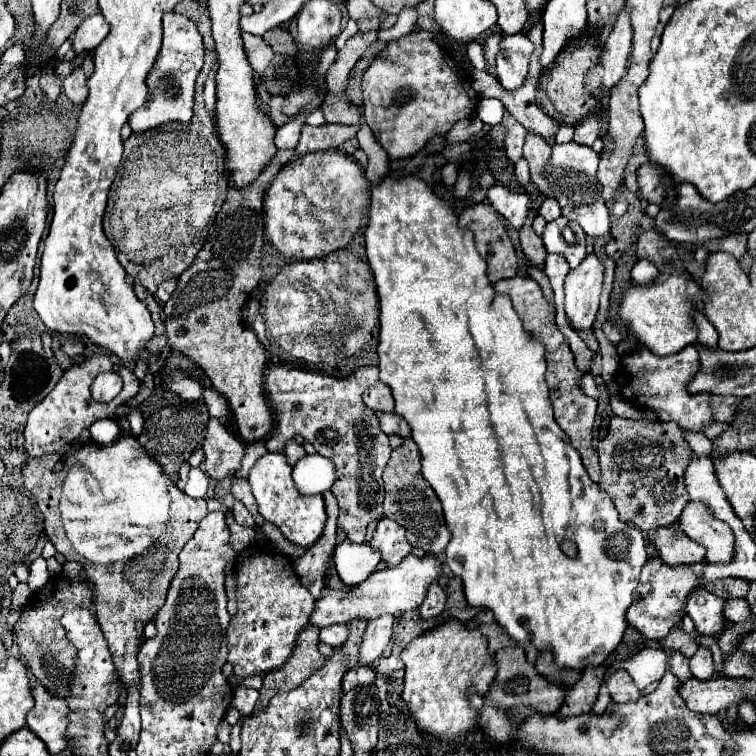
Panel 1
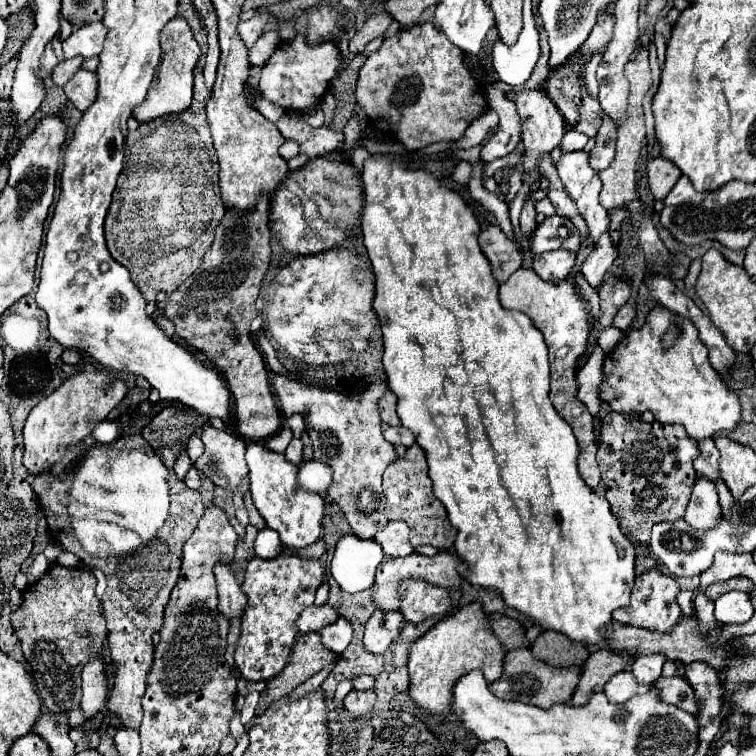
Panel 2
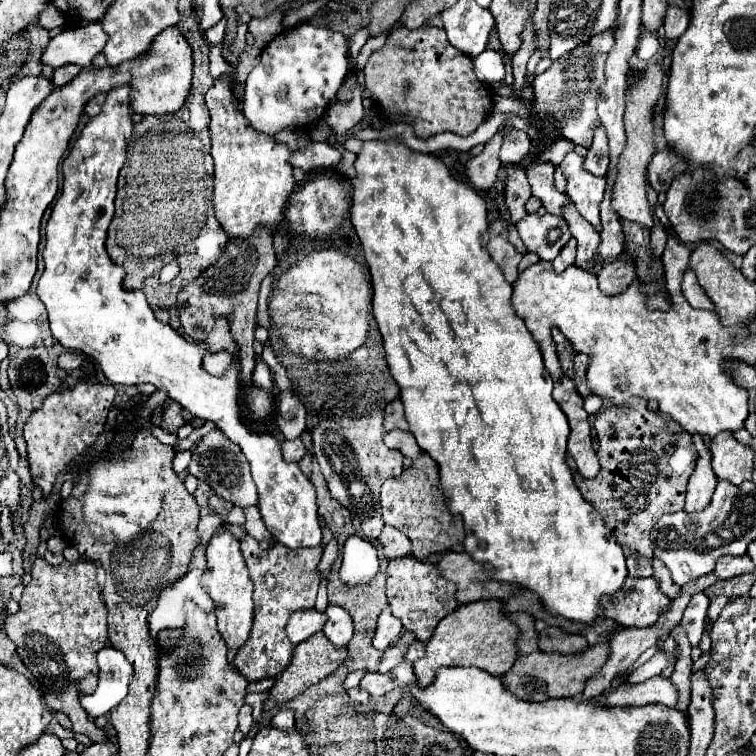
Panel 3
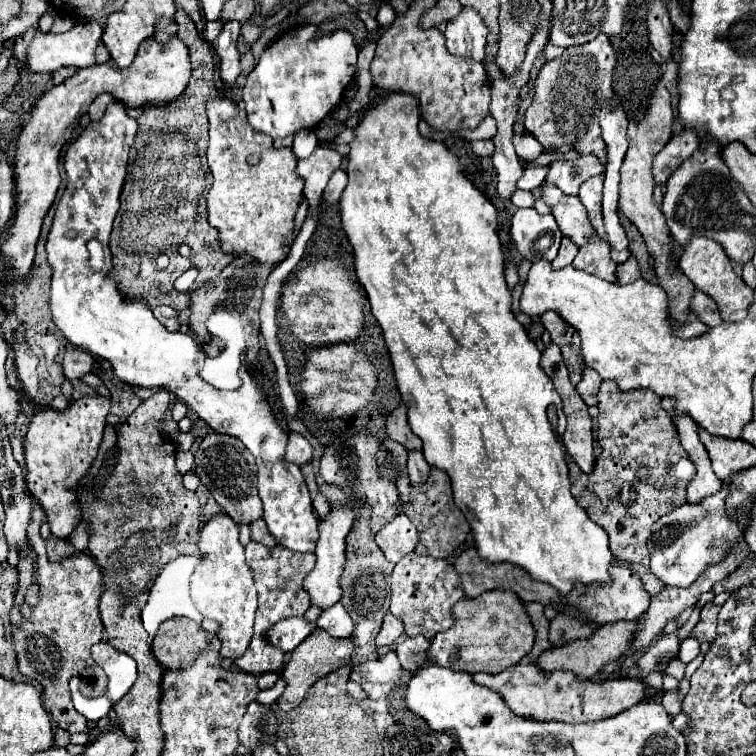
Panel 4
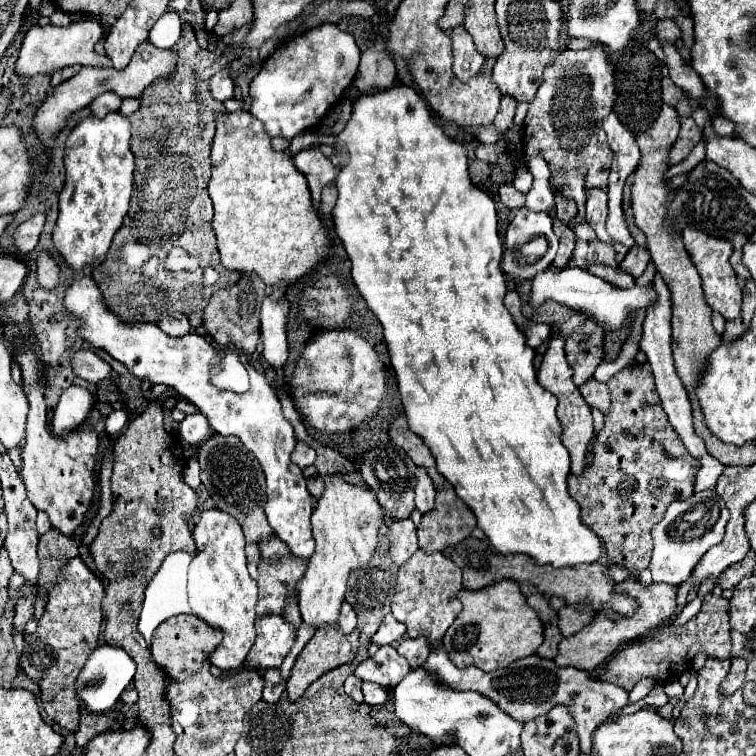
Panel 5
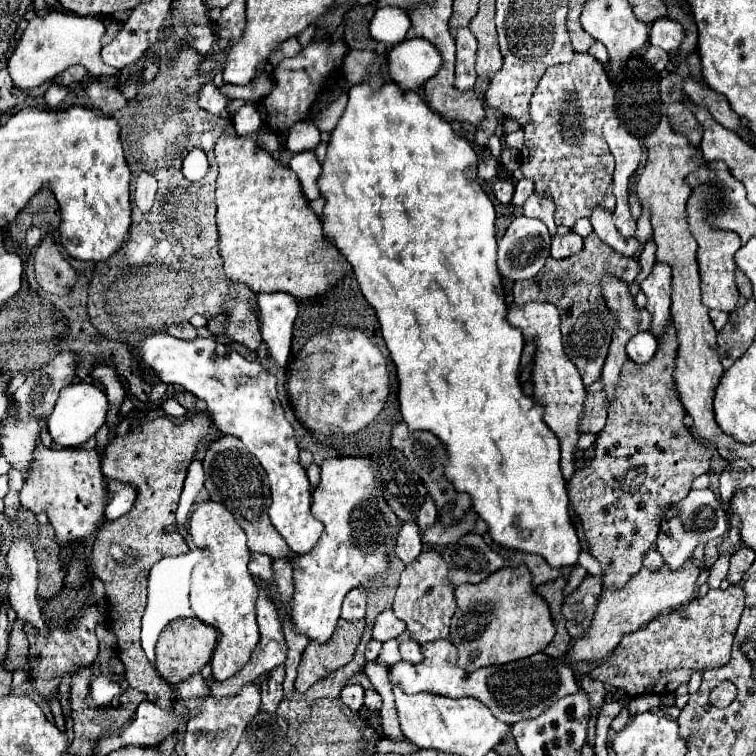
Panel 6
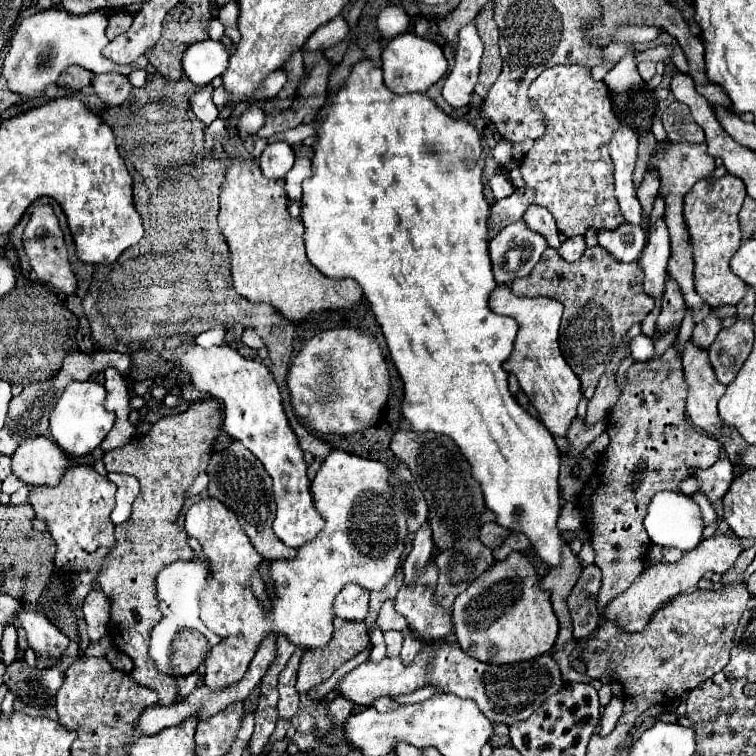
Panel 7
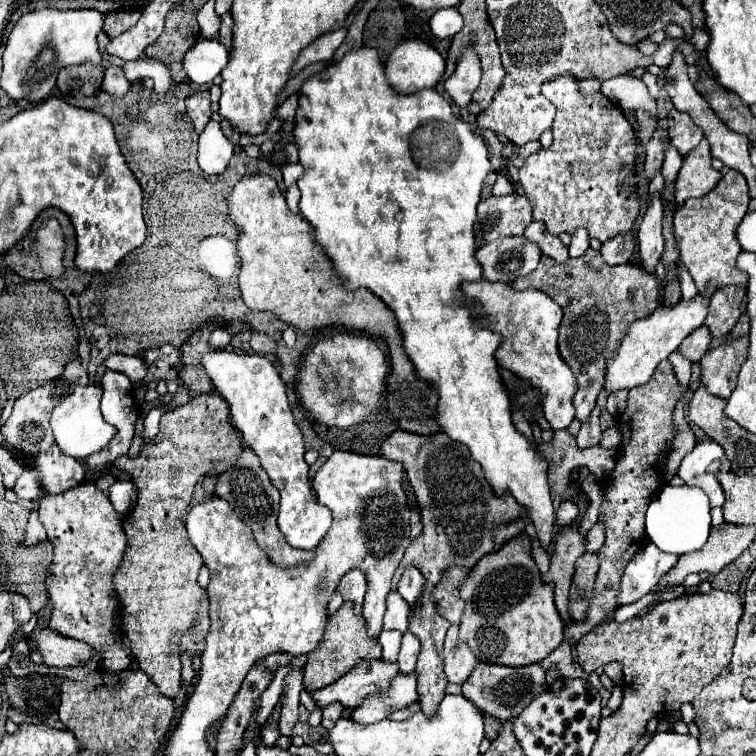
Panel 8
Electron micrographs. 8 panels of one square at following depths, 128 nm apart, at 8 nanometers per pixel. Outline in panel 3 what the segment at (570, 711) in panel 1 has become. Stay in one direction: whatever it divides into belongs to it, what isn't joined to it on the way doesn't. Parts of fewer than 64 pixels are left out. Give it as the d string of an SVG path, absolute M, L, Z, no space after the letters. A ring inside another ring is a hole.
M708 574L708 576L700 576L700 580L694 580L692 584L688 584L688 586L684 586L682 590L680 590L680 594L676 596L676 598L672 598L670 600L670 606L668 606L668 612L664 614L664 616L660 616L660 620L656 622L656 624L652 624L652 626L648 626L648 628L636 628L636 626L630 626L630 628L624 628L624 630L620 630L616 636L612 636L612 640L610 640L610 658L606 660L606 664L604 664L604 668L594 676L594 678L590 678L588 682L586 682L586 688L584 688L584 692L582 692L582 700L588 700L588 698L594 698L594 696L598 696L598 694L604 694L606 690L610 690L610 682L614 682L616 680L616 676L618 674L624 674L624 672L628 672L626 668L632 668L634 666L634 662L650 648L650 646L654 646L658 640L662 640L668 632L672 632L672 628L674 626L678 626L680 624L680 620L682 620L682 614L684 614L684 610L686 610L686 606L688 606L688 602L690 602L690 598L696 594L696 592L704 592L706 588L710 588L712 584L716 584L718 582L718 578L716 578L716 574Z

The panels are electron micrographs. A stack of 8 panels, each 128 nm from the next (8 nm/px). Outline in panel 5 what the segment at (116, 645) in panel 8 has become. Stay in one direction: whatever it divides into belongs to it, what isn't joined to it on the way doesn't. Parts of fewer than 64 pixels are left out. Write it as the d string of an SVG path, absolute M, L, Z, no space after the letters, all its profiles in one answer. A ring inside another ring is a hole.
M22 348L22 352L16 356L16 362L22 368L22 386L30 402L26 442L22 446L22 480L26 486L26 496L36 510L44 510L50 516L50 522L58 532L70 536L84 522L94 498L94 466L98 452L98 436L90 428L80 428L70 436L52 436L46 422L46 406L40 382L42 364L28 348Z

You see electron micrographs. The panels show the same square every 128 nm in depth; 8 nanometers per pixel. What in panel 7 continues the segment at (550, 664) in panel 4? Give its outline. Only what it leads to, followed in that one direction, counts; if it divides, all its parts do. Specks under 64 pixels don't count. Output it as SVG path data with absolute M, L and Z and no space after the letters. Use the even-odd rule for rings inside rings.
M716 530L714 536L702 540L692 552L684 554L678 562L674 562L674 564L654 564L646 572L642 572L634 580L634 584L630 588L626 588L626 592L622 592L616 600L612 600L608 604L608 608L604 610L604 618L620 624L620 628L626 630L626 632L640 632L660 606L670 602L680 592L688 592L690 588L696 590L696 584L706 574L706 570L714 570L718 574L724 574L736 562L736 558L740 556L742 550L744 548L740 546L740 538L734 532L728 530L724 534L724 532Z

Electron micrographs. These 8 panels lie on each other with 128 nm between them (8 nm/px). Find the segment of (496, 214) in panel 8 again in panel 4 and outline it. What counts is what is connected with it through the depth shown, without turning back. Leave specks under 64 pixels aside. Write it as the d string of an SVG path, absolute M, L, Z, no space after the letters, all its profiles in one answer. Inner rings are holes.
M530 166L524 170L522 178L516 182L516 186L520 190L534 190L538 186L542 186L544 182L544 176L546 176L546 168L544 166Z

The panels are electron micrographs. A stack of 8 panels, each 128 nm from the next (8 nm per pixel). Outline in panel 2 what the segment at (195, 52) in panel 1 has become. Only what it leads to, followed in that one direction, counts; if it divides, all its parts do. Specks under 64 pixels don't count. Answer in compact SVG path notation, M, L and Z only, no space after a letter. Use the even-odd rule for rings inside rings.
M172 18L160 32L160 44L162 44L162 60L156 68L148 96L142 104L138 104L134 108L134 118L138 122L150 122L150 120L160 118L164 114L180 114L192 102L194 66L196 66L198 56L200 56L200 46L196 44L188 22L182 18Z

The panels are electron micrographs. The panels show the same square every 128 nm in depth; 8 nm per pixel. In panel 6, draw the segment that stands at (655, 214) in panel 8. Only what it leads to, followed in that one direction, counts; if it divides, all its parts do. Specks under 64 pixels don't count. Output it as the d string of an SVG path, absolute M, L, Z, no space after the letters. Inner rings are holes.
M654 262L650 276L642 282L642 290L648 298L646 310L652 314L652 328L650 332L658 338L668 324L670 314L670 296L672 296L672 276L668 264Z

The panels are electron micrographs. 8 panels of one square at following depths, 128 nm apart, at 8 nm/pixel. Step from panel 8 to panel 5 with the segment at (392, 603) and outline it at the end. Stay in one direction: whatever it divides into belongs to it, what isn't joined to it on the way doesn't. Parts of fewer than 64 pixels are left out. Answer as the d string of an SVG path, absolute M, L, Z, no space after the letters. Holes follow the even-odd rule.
M386 614L382 626L376 630L376 634L372 636L372 642L384 646L384 644L396 644L398 640L402 640L406 634L406 626L402 622L398 622L392 614Z

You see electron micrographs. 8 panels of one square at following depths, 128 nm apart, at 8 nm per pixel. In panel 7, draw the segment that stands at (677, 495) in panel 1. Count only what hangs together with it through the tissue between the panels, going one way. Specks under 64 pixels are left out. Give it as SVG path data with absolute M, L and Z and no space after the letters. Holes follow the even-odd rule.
M666 276L666 290L664 290L664 296L662 296L662 312L658 316L656 328L660 328L660 332L674 328L676 324L682 322L684 312L686 312L686 304L684 304L684 298L682 298L680 286L676 284L676 280ZM672 346L662 358L630 366L628 384L610 412L610 446L582 492L586 522L596 552L594 562L604 574L598 592L600 616L644 570L650 540L642 522L652 496L662 490L678 490L678 484L692 474L694 466L710 468L720 458L720 444L694 430L686 420L686 394L688 386L684 384L682 362Z

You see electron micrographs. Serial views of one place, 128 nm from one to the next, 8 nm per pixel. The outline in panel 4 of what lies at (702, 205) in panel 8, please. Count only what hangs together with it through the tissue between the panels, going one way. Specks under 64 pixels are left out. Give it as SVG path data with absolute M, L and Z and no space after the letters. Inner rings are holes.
M692 236L692 240L688 240L688 244L684 246L684 252L678 260L678 266L696 284L698 290L708 294L716 302L724 322L740 322L746 316L746 312L754 300L754 296L752 296L754 292L752 292L752 288L748 288L742 282L742 278L738 278L734 274L730 258L718 242L704 238L704 236Z

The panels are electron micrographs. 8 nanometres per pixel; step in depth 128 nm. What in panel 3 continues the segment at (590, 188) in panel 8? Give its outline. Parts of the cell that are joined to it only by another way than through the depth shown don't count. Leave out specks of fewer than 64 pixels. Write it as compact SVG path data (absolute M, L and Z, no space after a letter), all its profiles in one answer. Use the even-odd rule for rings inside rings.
M612 30L596 34L586 44L580 44L578 48L568 52L568 56L562 56L558 62L554 60L546 72L538 74L532 80L534 116L542 120L548 130L562 136L564 140L570 140L572 144L590 148L592 134L600 126L596 114L596 100L600 94L600 86L604 84L604 62L612 46L614 46Z

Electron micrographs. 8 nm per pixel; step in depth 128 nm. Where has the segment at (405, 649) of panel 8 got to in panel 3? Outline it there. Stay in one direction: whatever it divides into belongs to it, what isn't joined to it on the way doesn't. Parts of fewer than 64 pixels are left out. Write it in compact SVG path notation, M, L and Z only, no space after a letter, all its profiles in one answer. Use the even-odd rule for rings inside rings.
M414 640L410 646L408 646L408 652L404 656L404 660L408 662L416 662L424 656L424 648L426 648L426 642L420 642L420 640Z

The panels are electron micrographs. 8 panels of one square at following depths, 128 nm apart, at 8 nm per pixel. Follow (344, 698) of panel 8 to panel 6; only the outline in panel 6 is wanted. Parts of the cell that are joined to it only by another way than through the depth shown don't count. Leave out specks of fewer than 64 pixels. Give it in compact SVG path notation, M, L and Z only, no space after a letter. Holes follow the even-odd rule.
M446 640L426 642L422 644L424 660L420 664L400 660L390 666L390 684L398 684L406 694L418 694L424 690L450 698L472 696L480 700L484 706L488 706L498 720L510 726L526 718L536 718L554 700L562 698L564 694L574 694L578 690L572 668L562 660L550 658L544 652L516 662L508 662L504 666L478 668L474 672L466 672L456 664L456 652L458 650Z

